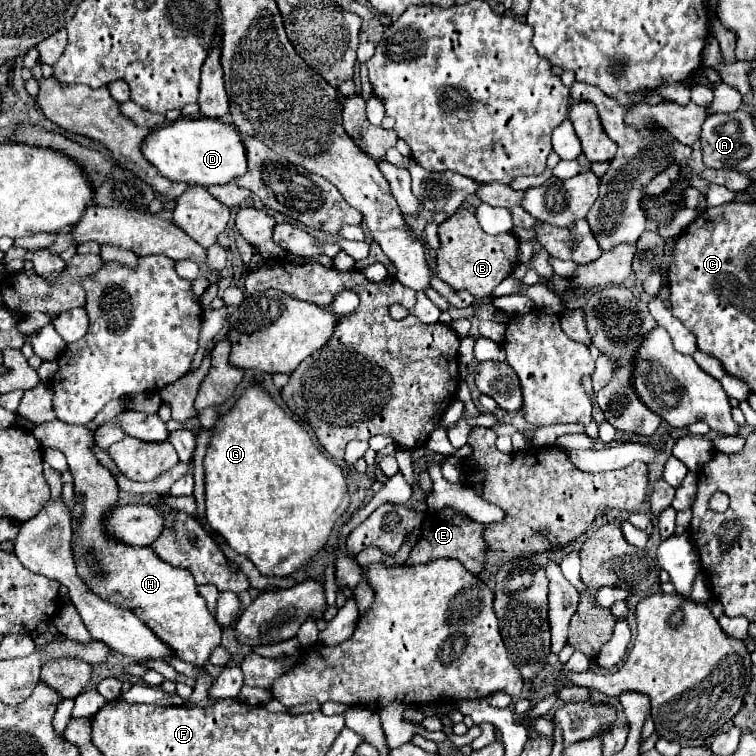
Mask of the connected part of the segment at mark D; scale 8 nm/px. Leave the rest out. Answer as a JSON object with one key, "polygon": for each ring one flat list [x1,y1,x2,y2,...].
{"polygon":[[179,118,153,130,141,150,159,174,173,182,199,184,207,188,213,184,229,184,247,172,247,152,237,128,217,118]]}

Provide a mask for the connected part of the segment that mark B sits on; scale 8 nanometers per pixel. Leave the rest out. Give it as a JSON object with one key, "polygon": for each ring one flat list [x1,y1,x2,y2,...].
{"polygon":[[459,208,451,218,439,224,439,240,441,248,437,250,437,276,447,282,455,290,467,290,475,298,489,298,493,288,511,276,519,266,519,240,513,232,505,234,485,234,477,222,477,216,467,210]]}

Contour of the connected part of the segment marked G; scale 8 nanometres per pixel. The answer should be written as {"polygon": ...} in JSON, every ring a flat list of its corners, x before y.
{"polygon":[[249,386,249,388,245,388,243,394,239,396,239,400,235,402,235,406,227,414,221,414,217,418,217,422,215,422,213,430,209,430,209,434,211,434,211,440,207,444,207,454,203,458,203,468,205,468,205,502,207,502,205,518,207,518,209,526,213,530,217,530,237,554,247,556,257,566,257,570,263,576,289,576,291,572,303,568,311,560,311,556,319,548,325,546,325,542,327,542,327,538,331,534,331,528,335,526,335,522,343,516,343,512,349,506,347,484,345,484,345,478,343,478,341,468,333,460,325,458,321,454,321,450,315,448,315,444,311,442,311,436,281,406,277,406,277,402,261,386]]}

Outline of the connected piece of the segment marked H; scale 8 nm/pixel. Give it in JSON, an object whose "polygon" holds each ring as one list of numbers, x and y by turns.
{"polygon":[[53,420,35,426,31,432,41,448,55,448,65,454,69,472,73,474,73,488,81,496,83,514,73,534,71,548,77,574,85,586,101,600,131,610,157,634,157,638,173,648,181,660,203,668,211,650,221,642,219,622,209,612,205,600,197,594,197,584,187,570,163,562,151,546,131,546,107,536,105,518,111,508,117,508,119,488,113,474,95,458,93,430]]}

